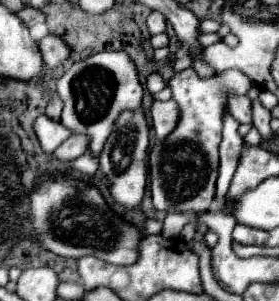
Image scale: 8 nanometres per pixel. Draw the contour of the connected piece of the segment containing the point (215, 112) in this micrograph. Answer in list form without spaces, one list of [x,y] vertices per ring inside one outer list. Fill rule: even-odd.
[[[193,67],[175,73],[169,89],[179,105],[179,123],[167,139],[149,151],[149,175],[153,205],[159,211],[175,209],[179,213],[209,211],[215,197],[215,181],[219,169],[219,143],[223,129],[223,113],[228,94],[247,95],[252,81],[239,70],[227,70],[215,77],[199,77]]]

